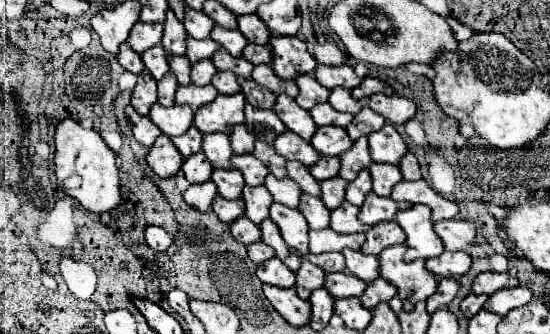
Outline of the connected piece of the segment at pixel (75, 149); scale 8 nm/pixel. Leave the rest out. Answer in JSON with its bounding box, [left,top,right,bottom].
[54,119,120,213]

